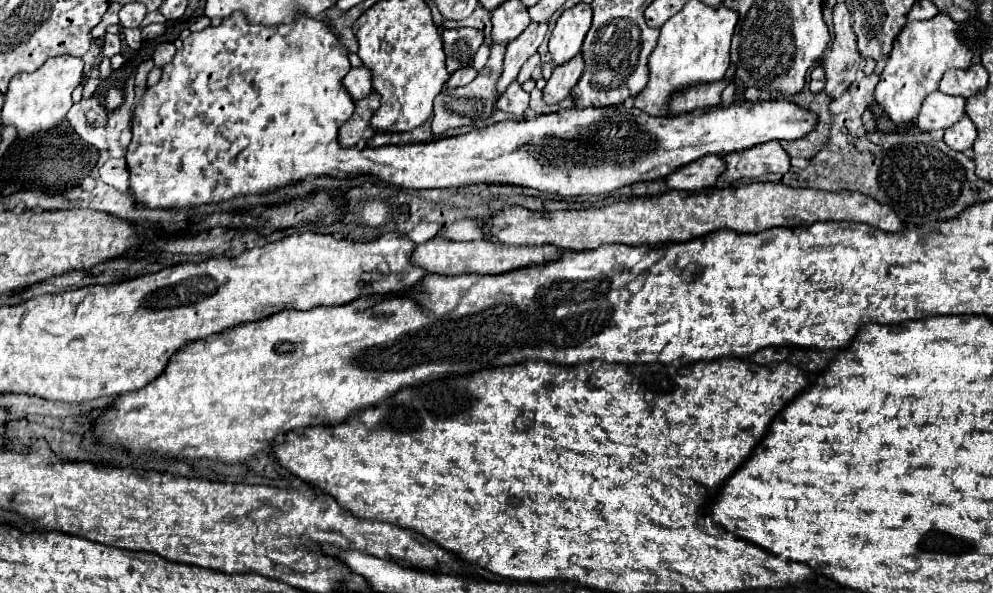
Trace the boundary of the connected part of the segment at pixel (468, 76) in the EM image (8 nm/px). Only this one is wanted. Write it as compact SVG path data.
M472 66L460 68L460 70L456 70L456 72L450 76L450 80L446 82L446 88L460 88L460 86L466 86L466 84L470 84L474 78L476 78L476 70L474 70Z

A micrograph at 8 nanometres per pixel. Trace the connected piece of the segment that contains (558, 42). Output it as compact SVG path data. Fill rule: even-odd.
M578 2L576 6L562 12L548 42L550 56L556 64L568 62L582 50L582 40L590 30L590 22L592 22L590 4Z

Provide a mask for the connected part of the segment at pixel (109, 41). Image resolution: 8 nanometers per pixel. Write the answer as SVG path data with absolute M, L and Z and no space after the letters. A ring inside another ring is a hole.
M106 34L102 56L112 58L114 54L120 54L120 48L122 48L122 38L118 34Z

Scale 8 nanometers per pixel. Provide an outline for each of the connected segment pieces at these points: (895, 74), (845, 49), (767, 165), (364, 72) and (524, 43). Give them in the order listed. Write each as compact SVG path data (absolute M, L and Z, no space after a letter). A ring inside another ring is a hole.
M938 14L924 22L908 22L894 40L886 68L880 74L874 98L886 110L894 124L906 124L920 112L922 100L938 90L942 74L950 68L968 68L972 64L972 48L962 36L962 24L954 22L948 14Z
M836 4L834 10L834 40L822 56L822 70L826 74L826 92L840 98L854 82L860 54L856 52L856 34L852 30L852 14L846 4Z
M766 142L736 154L726 154L724 162L726 170L716 182L718 188L726 188L740 178L756 178L766 172L786 174L790 170L790 156L784 152L780 142Z
M366 66L352 68L344 78L344 88L354 100L360 100L372 92L372 74Z
M530 22L528 28L524 30L524 34L520 34L520 38L512 40L508 50L506 50L506 56L504 56L504 72L498 80L498 94L504 94L504 90L508 88L510 82L516 80L518 76L518 70L522 68L522 64L532 56L536 54L538 46L542 44L544 36L546 36L546 30L548 30L548 24L538 24L538 22Z

